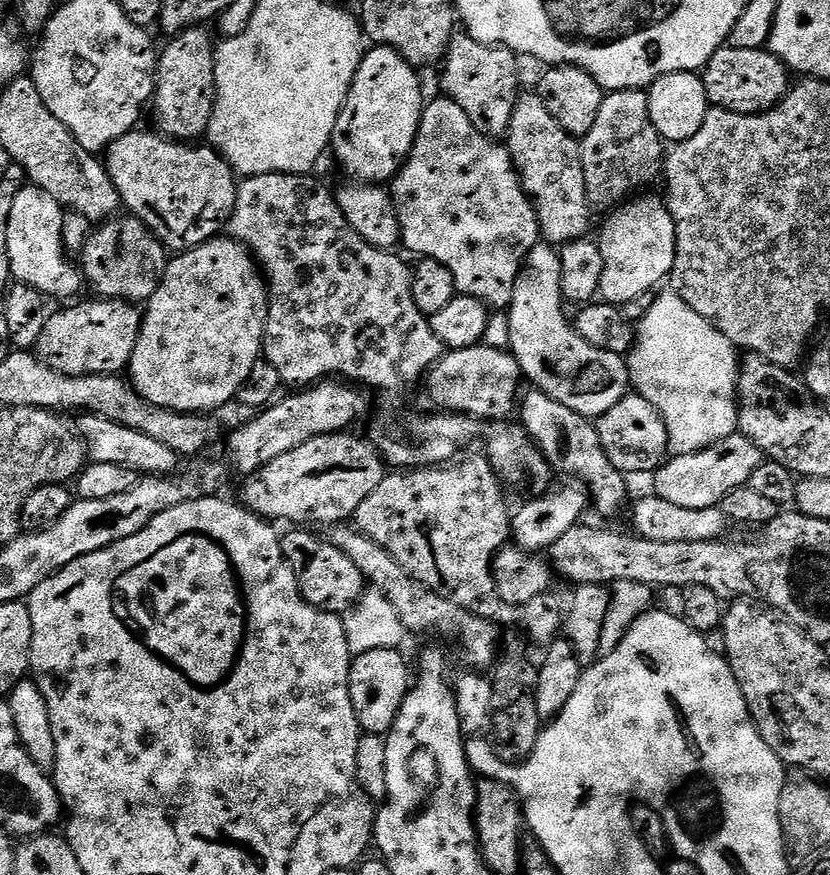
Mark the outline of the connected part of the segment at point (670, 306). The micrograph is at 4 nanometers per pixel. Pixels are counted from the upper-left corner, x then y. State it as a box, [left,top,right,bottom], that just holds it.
[626,290,738,456]

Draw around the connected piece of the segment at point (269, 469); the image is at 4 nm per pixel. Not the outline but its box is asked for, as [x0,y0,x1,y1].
[242,431,386,526]

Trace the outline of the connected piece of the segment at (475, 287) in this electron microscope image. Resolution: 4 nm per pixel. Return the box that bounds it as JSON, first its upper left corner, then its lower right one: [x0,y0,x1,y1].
[390,98,541,310]

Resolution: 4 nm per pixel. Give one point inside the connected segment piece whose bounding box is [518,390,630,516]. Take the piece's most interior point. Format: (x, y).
(570, 441)

